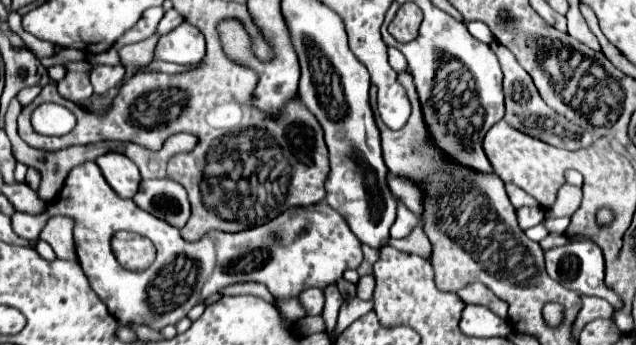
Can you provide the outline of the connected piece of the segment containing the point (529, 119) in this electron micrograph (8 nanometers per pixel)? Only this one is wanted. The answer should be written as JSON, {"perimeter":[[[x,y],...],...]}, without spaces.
{"perimeter":[[[492,41],[490,47],[496,53],[496,57],[500,59],[500,65],[502,65],[502,71],[504,71],[504,93],[506,93],[506,115],[504,115],[504,119],[514,129],[518,129],[518,131],[522,131],[522,133],[526,133],[534,139],[540,139],[544,143],[550,143],[554,147],[582,149],[582,127],[570,123],[566,117],[558,115],[554,109],[550,109],[542,101],[538,89],[532,83],[532,77],[518,65],[516,57],[504,45],[500,45],[498,41]]]}

